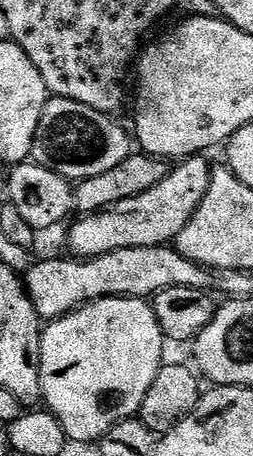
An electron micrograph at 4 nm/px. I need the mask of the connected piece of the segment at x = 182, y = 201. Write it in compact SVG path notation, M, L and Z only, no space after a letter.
M204 154L190 155L188 159L180 160L170 170L163 181L159 181L151 189L139 193L139 197L127 197L125 201L115 201L115 205L104 207L94 215L81 215L78 223L69 231L69 247L74 256L92 257L111 253L115 249L127 249L128 247L164 247L172 244L177 238L177 234L191 221L195 209L203 201L203 197L209 188L209 172L211 163L205 160Z

